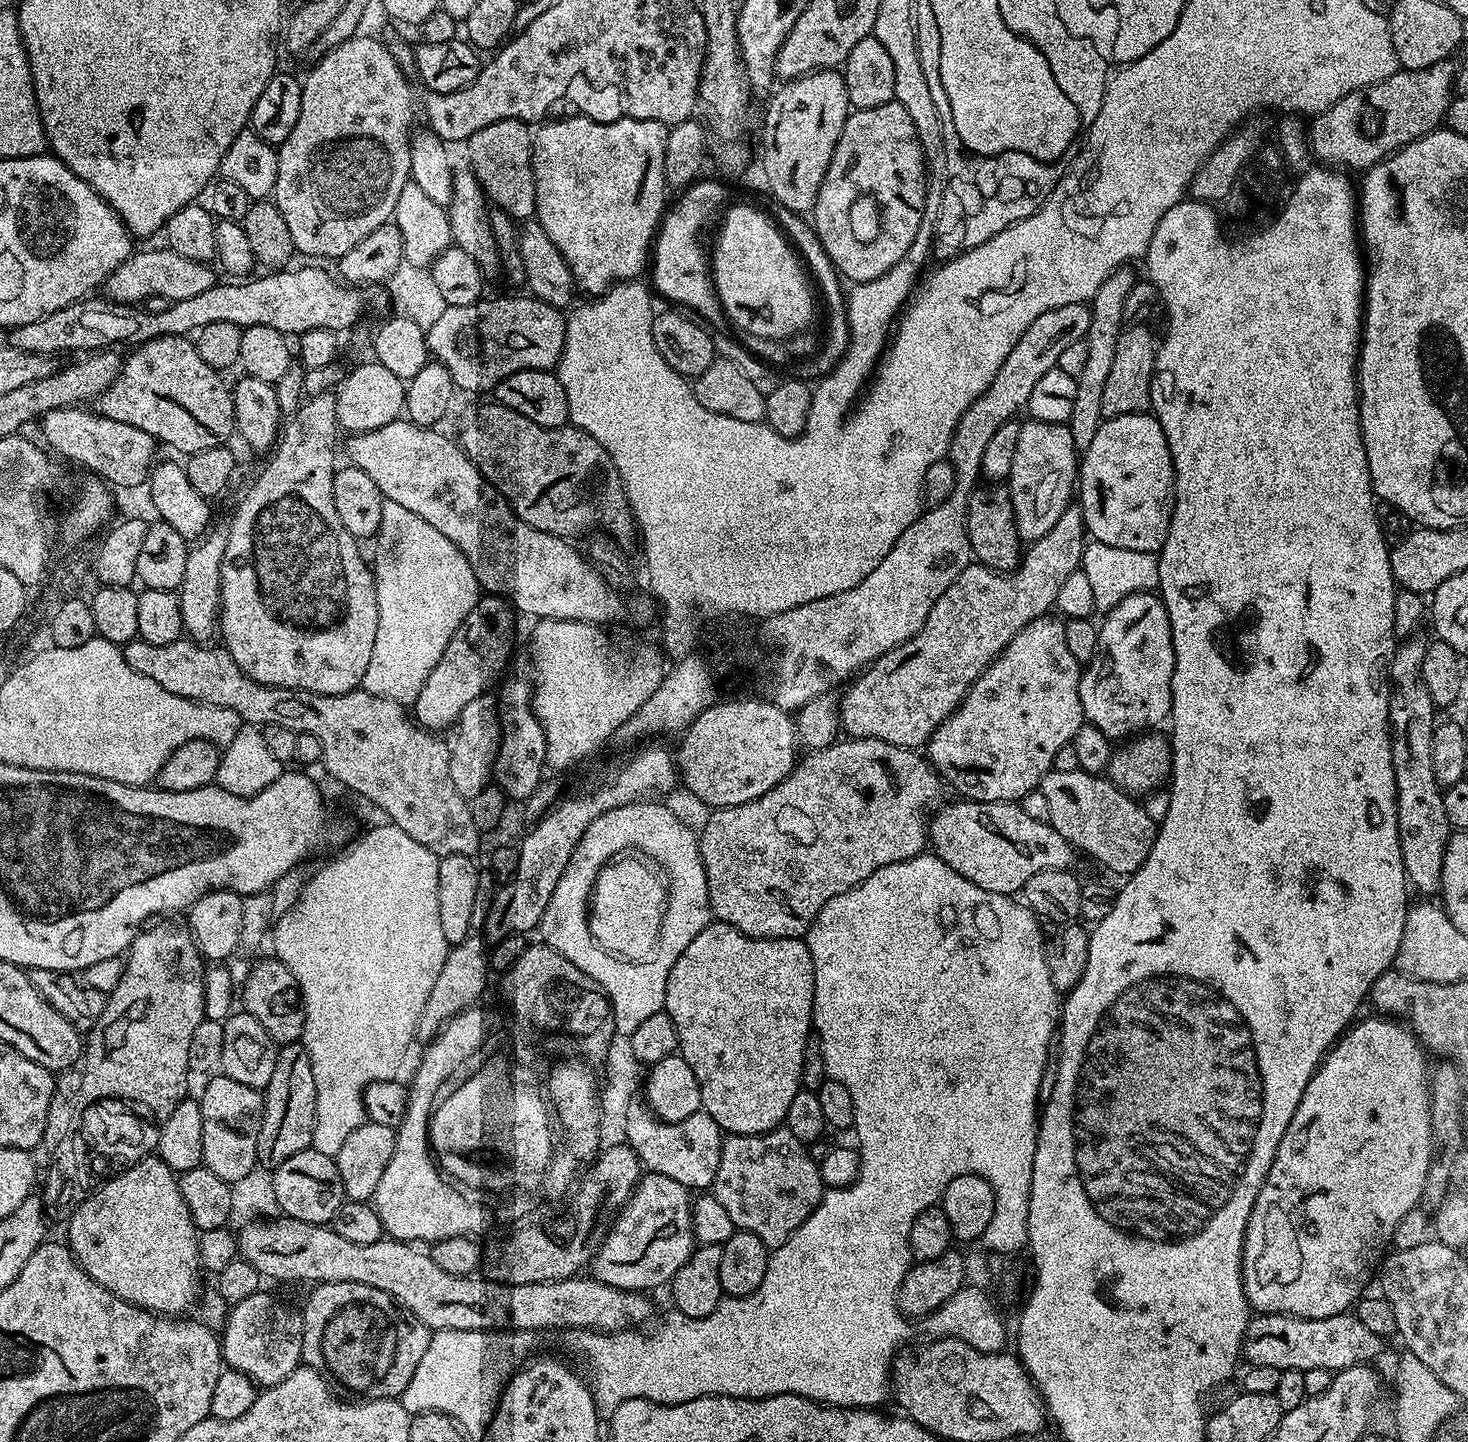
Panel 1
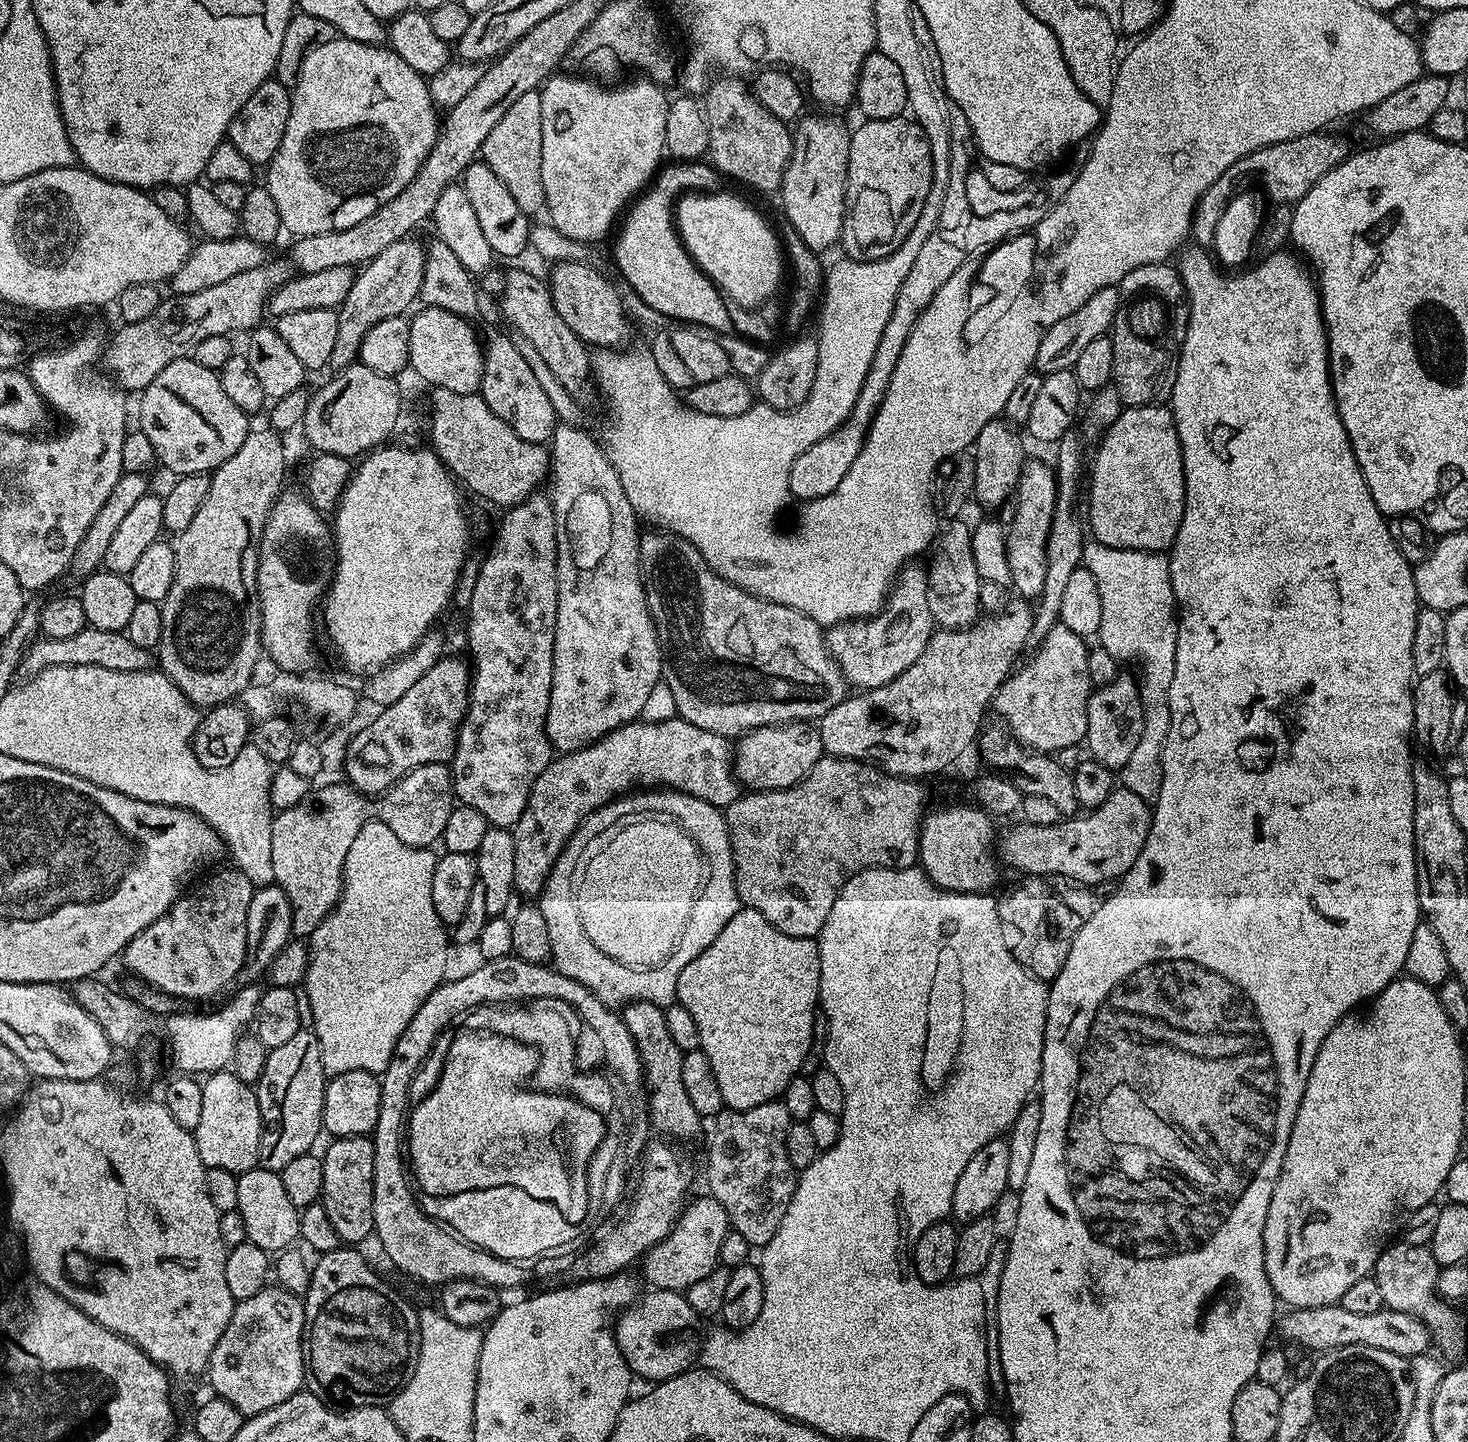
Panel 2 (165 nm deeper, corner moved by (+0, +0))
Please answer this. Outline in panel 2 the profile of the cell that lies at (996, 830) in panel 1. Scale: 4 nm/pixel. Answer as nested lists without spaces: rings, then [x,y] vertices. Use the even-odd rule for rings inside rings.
[[[1123,786],[1117,787],[1111,794],[1110,798],[1106,798],[1106,802],[1102,802],[1102,806],[1091,809],[1087,814],[1077,814],[1071,818],[1061,819],[1059,824],[1051,824],[1050,826],[1034,826],[1033,824],[1017,823],[1017,828],[1012,828],[1004,837],[998,840],[998,856],[1001,861],[1004,860],[1012,868],[1017,868],[1020,874],[1030,876],[1039,876],[1043,878],[1051,878],[1053,876],[1065,876],[1066,878],[1074,878],[1078,882],[1089,886],[1106,882],[1107,880],[1119,881],[1121,876],[1125,876],[1130,870],[1130,866],[1134,866],[1134,862],[1138,862],[1138,854],[1142,854],[1142,846],[1146,846],[1146,838],[1148,831],[1152,825],[1152,808],[1149,801],[1138,798],[1138,794],[1130,794],[1130,790],[1126,790]]]

